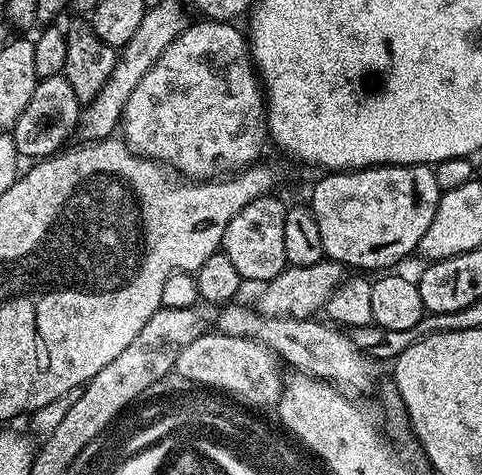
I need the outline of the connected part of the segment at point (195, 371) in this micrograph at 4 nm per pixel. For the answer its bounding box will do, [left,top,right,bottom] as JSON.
[175,329,280,400]

